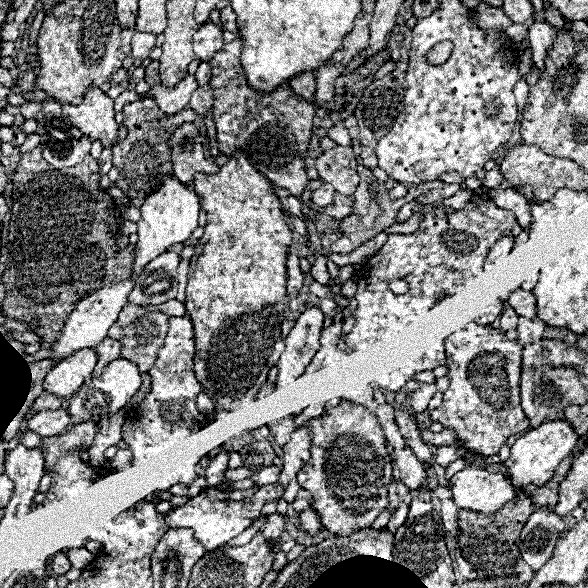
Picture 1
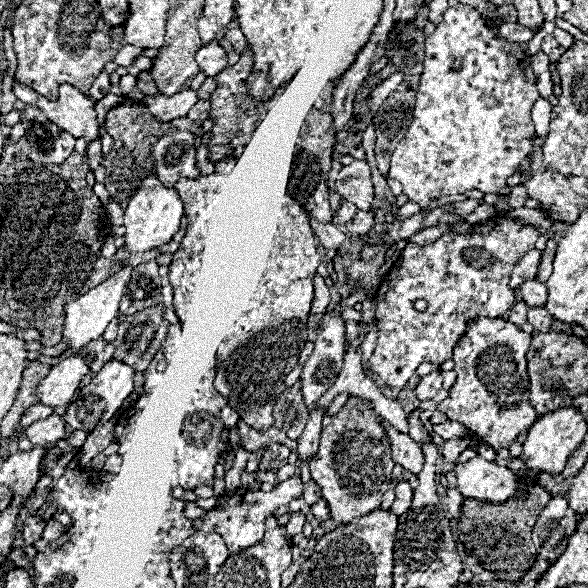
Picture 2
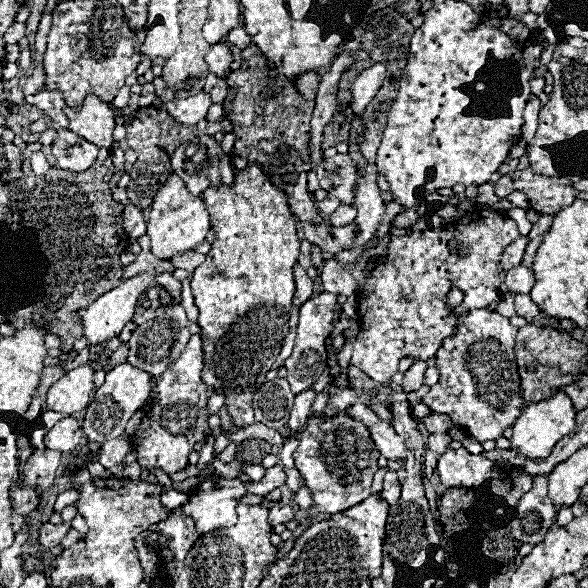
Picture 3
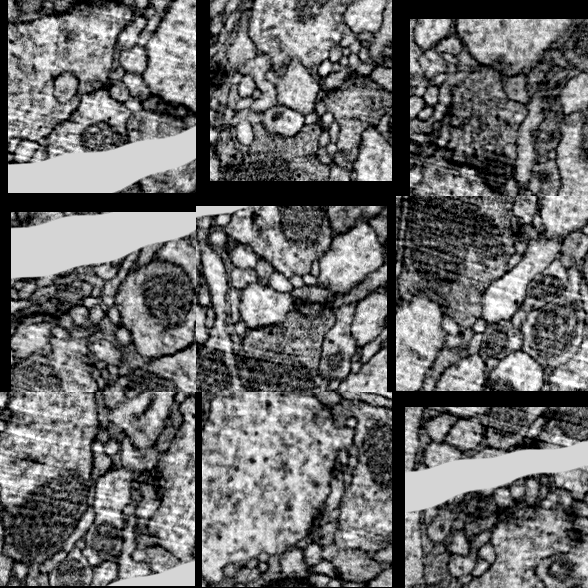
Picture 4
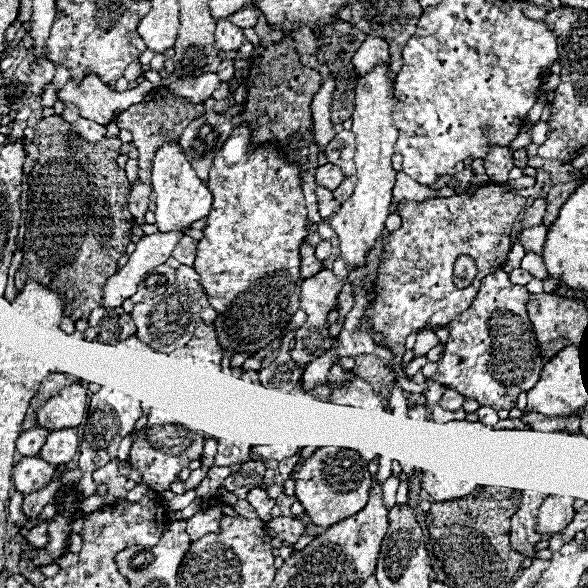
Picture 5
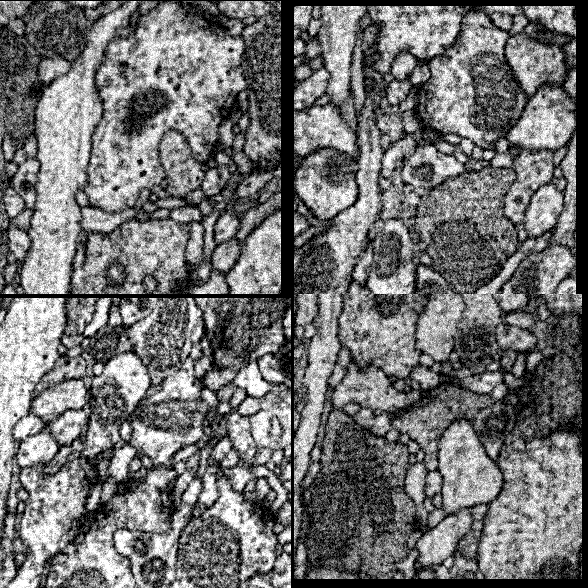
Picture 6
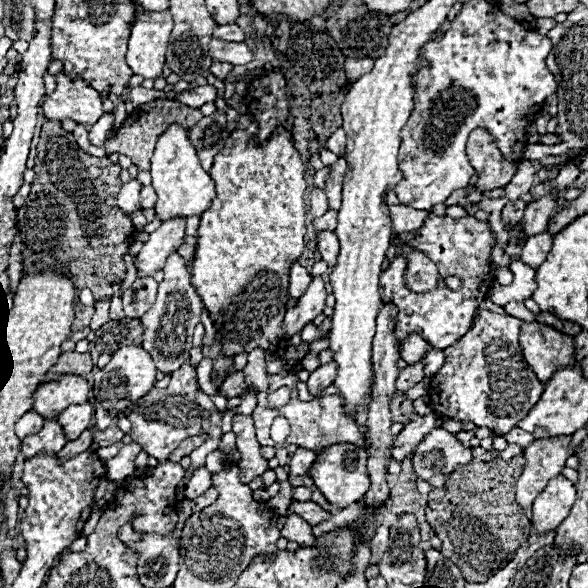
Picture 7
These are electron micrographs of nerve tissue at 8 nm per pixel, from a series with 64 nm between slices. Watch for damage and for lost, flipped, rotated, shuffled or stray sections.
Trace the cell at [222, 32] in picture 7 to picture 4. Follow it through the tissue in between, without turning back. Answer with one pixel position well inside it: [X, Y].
[450, 45]

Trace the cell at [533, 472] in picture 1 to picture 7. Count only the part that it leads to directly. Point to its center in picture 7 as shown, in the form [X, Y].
[569, 400]

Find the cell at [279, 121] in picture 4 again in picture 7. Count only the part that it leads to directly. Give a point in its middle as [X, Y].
[98, 135]

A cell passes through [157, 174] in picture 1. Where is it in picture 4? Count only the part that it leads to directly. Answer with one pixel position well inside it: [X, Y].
[359, 105]

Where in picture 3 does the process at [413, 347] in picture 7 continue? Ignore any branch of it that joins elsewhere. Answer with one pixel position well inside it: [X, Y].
[413, 380]

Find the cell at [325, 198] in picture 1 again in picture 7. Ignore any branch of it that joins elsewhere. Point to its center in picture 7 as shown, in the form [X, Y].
[320, 204]

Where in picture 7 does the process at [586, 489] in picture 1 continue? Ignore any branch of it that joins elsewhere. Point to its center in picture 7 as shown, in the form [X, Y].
[550, 510]

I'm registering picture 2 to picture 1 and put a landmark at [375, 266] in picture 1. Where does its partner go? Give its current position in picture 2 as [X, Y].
[394, 281]

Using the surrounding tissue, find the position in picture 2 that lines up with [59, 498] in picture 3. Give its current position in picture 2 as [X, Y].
[42, 490]

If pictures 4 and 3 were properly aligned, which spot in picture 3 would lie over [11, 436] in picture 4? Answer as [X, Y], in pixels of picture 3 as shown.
[212, 256]

